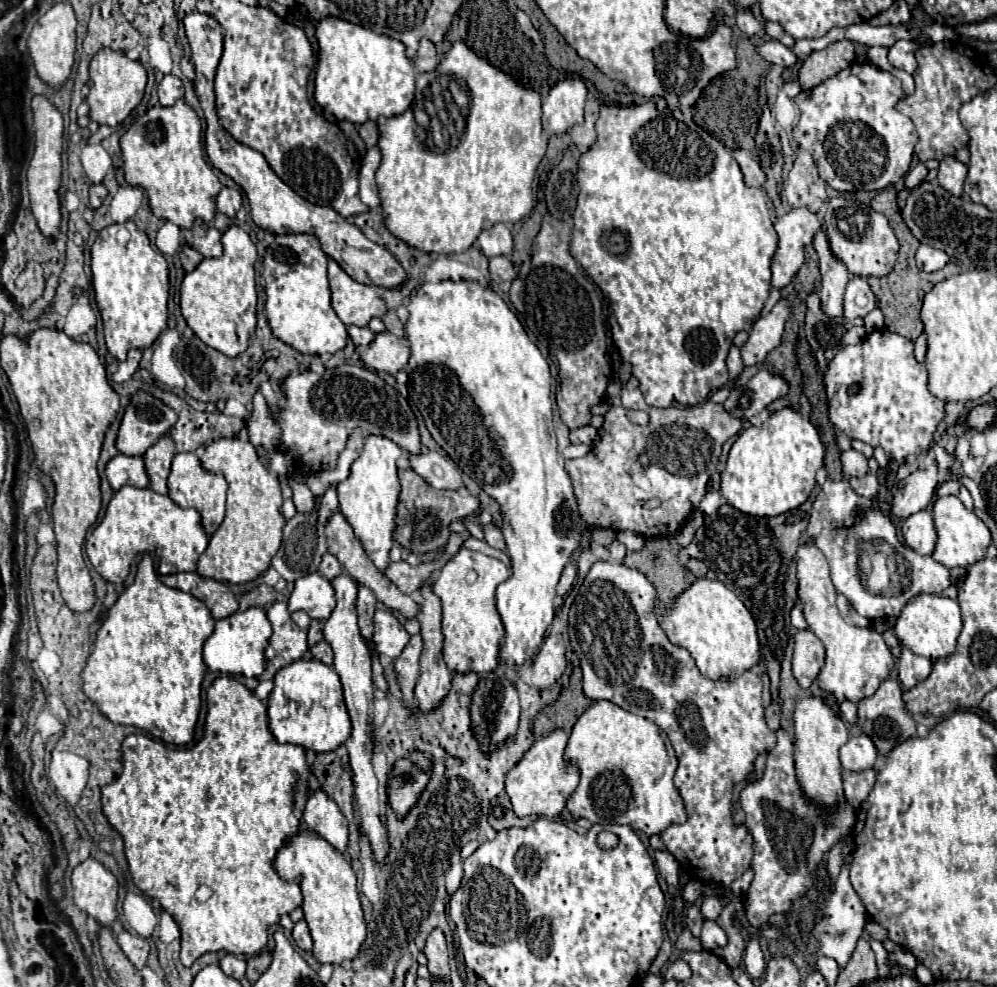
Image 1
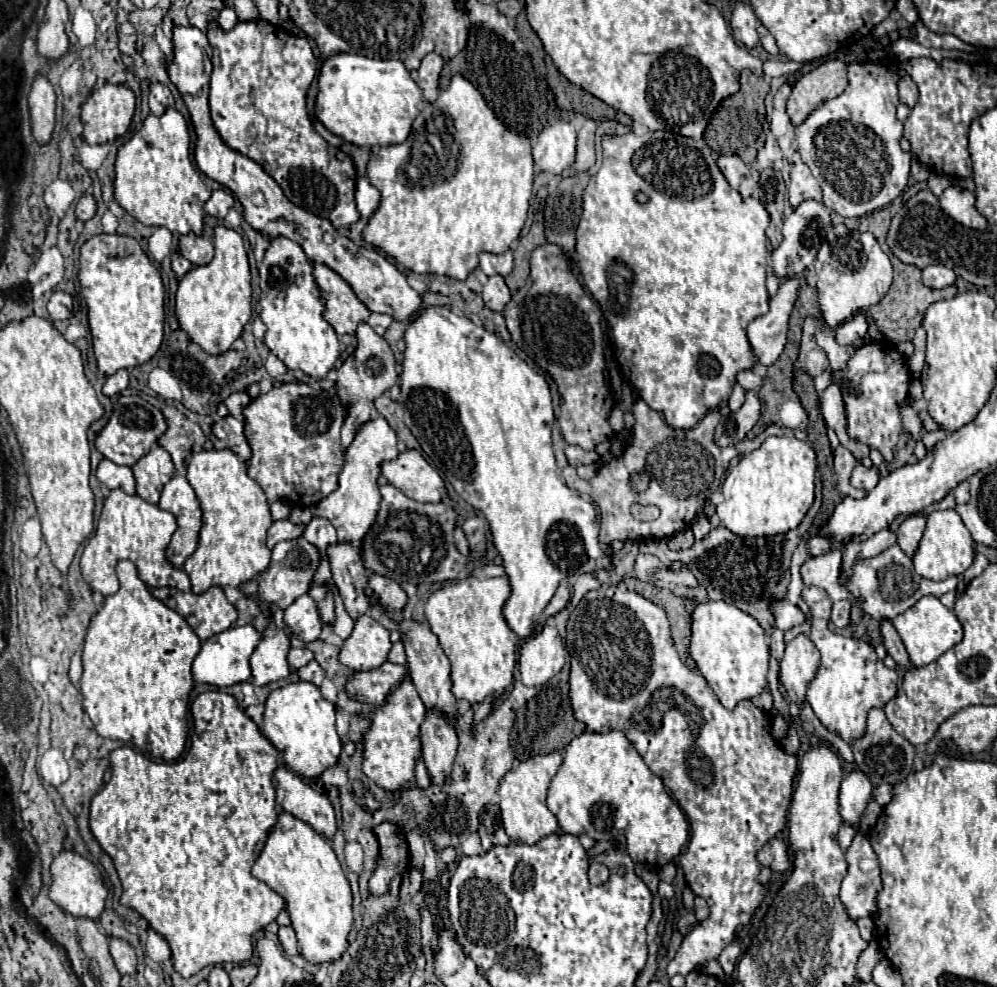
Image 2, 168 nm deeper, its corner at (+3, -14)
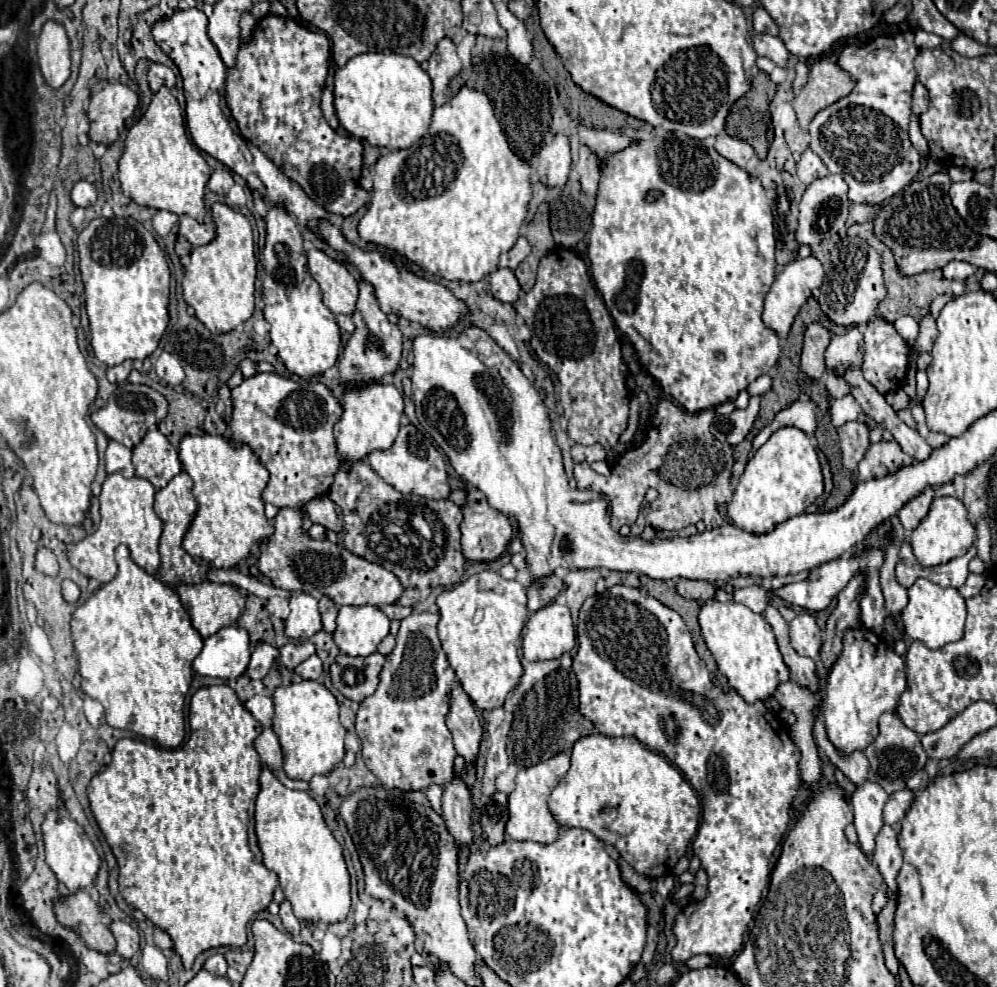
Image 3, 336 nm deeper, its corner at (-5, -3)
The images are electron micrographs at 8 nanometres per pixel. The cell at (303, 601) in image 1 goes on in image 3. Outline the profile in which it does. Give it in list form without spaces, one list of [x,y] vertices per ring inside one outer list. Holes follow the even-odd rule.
[[[295,592],[289,600],[291,614],[285,620],[285,634],[293,640],[307,640],[323,628],[317,598],[307,592]]]

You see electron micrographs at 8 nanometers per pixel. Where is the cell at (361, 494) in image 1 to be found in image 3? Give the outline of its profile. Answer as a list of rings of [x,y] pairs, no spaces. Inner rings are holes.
[[[369,384],[357,390],[345,390],[343,394],[343,416],[335,424],[335,444],[341,462],[365,460],[369,452],[379,448],[391,448],[401,428],[403,396],[393,384]]]

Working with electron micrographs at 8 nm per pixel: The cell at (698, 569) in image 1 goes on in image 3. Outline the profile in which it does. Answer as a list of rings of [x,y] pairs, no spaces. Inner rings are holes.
[[[681,580],[677,584],[677,592],[683,598],[691,598],[691,600],[713,600],[715,598],[715,588],[709,582],[703,580]]]

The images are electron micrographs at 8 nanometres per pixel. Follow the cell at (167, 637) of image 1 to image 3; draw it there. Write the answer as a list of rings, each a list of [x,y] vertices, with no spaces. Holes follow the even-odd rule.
[[[125,544],[117,546],[115,558],[119,564],[117,576],[81,604],[71,620],[71,634],[79,658],[81,690],[105,706],[105,720],[109,726],[145,736],[163,748],[177,748],[185,738],[183,706],[193,678],[191,666],[203,648],[203,638],[193,628],[191,618],[173,588],[139,568],[131,560]]]

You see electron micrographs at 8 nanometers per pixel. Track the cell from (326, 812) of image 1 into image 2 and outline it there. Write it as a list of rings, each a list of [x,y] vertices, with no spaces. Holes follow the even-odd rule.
[[[277,761],[273,773],[273,787],[277,791],[277,803],[295,815],[297,819],[309,823],[317,833],[327,839],[335,833],[335,811],[327,797],[319,791],[313,791],[303,779],[293,775],[283,761]]]

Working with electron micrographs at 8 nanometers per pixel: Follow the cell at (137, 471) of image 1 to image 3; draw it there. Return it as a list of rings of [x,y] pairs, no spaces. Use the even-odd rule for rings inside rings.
[[[109,442],[107,452],[105,452],[105,466],[107,466],[107,474],[119,472],[125,478],[133,478],[135,476],[135,468],[131,464],[131,456],[133,452],[129,448],[125,448],[119,442]]]

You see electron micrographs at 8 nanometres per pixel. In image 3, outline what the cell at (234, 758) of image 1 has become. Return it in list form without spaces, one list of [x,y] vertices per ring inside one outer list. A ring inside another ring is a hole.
[[[225,684],[199,688],[191,696],[189,718],[191,718],[191,736],[183,746],[179,746],[175,750],[163,750],[153,744],[145,744],[141,740],[121,738],[113,748],[113,762],[99,776],[95,776],[87,788],[93,816],[95,816],[99,828],[101,828],[105,840],[109,842],[109,846],[117,858],[117,864],[119,864],[119,892],[121,892],[121,896],[127,900],[127,904],[131,904],[133,908],[139,908],[155,926],[163,928],[171,936],[171,940],[175,944],[175,952],[181,956],[183,966],[187,970],[193,966],[195,958],[209,948],[219,948],[219,946],[241,948],[241,946],[245,946],[249,920],[253,918],[253,914],[265,910],[273,902],[275,888],[279,886],[277,874],[267,870],[265,864],[261,860],[257,860],[249,848],[249,828],[253,822],[257,792],[261,790],[259,776],[261,776],[261,768],[263,768],[259,752],[253,748],[253,744],[255,744],[255,738],[261,736],[263,726],[243,706],[243,702],[237,698],[237,692]]]

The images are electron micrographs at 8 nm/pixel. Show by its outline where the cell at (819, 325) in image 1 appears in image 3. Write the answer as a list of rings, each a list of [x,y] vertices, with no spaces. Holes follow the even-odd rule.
[[[819,322],[809,324],[805,332],[805,344],[801,354],[801,370],[811,378],[821,378],[825,374],[825,350],[829,346],[831,332]]]

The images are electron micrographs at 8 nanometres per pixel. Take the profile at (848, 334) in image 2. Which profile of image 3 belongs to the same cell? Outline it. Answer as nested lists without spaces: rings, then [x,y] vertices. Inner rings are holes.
[[[853,326],[845,334],[835,334],[831,344],[825,352],[825,362],[829,368],[835,370],[837,376],[843,376],[845,366],[863,362],[863,332],[861,328]]]

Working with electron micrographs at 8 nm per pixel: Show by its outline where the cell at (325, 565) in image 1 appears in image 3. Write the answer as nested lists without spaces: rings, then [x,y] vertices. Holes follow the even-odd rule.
[[[329,596],[319,598],[319,612],[323,618],[323,630],[333,632],[335,630],[335,618],[337,618],[337,606],[333,604],[333,600],[329,600]]]

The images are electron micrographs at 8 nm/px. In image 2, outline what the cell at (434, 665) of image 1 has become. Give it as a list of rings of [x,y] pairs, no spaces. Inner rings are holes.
[[[427,713],[425,727],[421,727],[423,761],[431,783],[447,785],[451,781],[453,759],[457,753],[457,733],[455,725],[443,715]]]

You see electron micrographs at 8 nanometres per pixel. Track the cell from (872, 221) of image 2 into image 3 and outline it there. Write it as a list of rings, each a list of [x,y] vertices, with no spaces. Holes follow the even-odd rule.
[[[867,220],[863,224],[853,224],[847,230],[847,236],[861,236],[865,242],[869,242],[873,248],[877,248],[883,256],[883,272],[885,272],[885,286],[887,286],[887,298],[879,304],[879,314],[881,318],[893,322],[899,316],[913,316],[917,322],[929,314],[929,304],[935,296],[941,294],[951,294],[951,296],[961,296],[965,292],[965,282],[957,282],[957,280],[945,280],[941,270],[933,270],[933,272],[921,272],[917,276],[905,276],[899,272],[897,262],[893,258],[893,250],[889,246],[885,246],[881,240],[877,240],[875,232],[873,232],[873,220]]]

